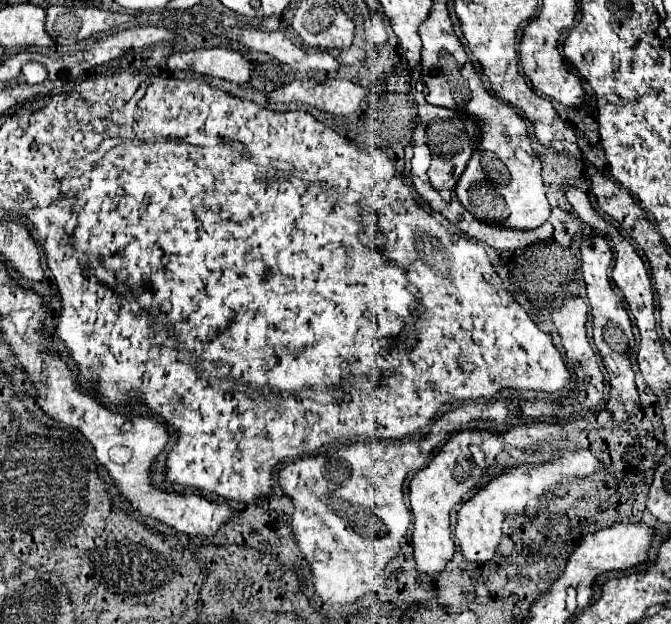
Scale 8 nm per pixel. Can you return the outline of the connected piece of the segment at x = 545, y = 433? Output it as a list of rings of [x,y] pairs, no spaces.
[[[526,425],[512,427],[502,435],[492,435],[488,431],[464,431],[450,437],[442,451],[430,461],[428,467],[420,469],[410,481],[410,509],[414,517],[414,559],[416,571],[434,577],[446,569],[454,557],[454,541],[450,537],[450,511],[464,501],[464,497],[480,483],[480,479],[496,467],[496,455],[504,451],[506,445],[520,451],[536,451],[542,441],[550,441],[556,435],[556,425]]]

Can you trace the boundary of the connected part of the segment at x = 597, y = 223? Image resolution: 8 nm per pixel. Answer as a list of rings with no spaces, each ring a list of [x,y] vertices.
[[[570,187],[568,193],[566,193],[566,199],[570,201],[570,205],[574,205],[574,209],[576,209],[576,213],[580,215],[582,221],[586,221],[586,223],[592,225],[592,227],[602,227],[602,229],[606,227],[606,221],[604,221],[602,215],[592,207],[592,203],[590,203],[590,199],[588,199],[586,193],[582,193],[580,189]]]

